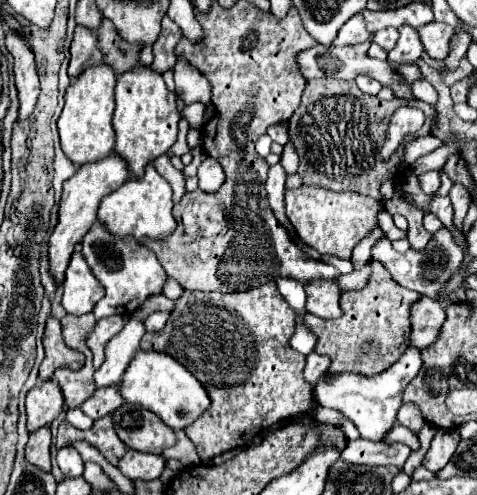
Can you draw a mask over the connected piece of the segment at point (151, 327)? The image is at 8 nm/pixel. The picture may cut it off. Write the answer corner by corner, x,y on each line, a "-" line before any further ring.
152,312
146,318
146,330
148,332
160,332
168,320
168,312

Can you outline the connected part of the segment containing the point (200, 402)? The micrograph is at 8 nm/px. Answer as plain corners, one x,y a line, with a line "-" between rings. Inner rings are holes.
144,350
136,352
134,360
122,374
122,396
128,402
154,412
164,424
174,430
184,430
210,406
204,386
184,366
166,354

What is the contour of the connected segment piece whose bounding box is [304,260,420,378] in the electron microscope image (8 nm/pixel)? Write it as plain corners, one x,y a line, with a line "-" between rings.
378,260
372,262
370,282
362,290
342,292
340,308
344,316
330,321
313,319
306,315
304,322
318,336
314,352
326,354
332,364
328,368
330,376
352,372
358,376
376,376
388,370
406,350
410,340
410,306
420,298
418,292
406,290
392,280
390,272

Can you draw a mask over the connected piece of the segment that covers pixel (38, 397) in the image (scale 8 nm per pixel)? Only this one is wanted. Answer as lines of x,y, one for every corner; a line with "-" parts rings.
44,380
28,390
26,394
26,414
28,414
28,432
34,432
50,424
64,406
64,394
56,380

